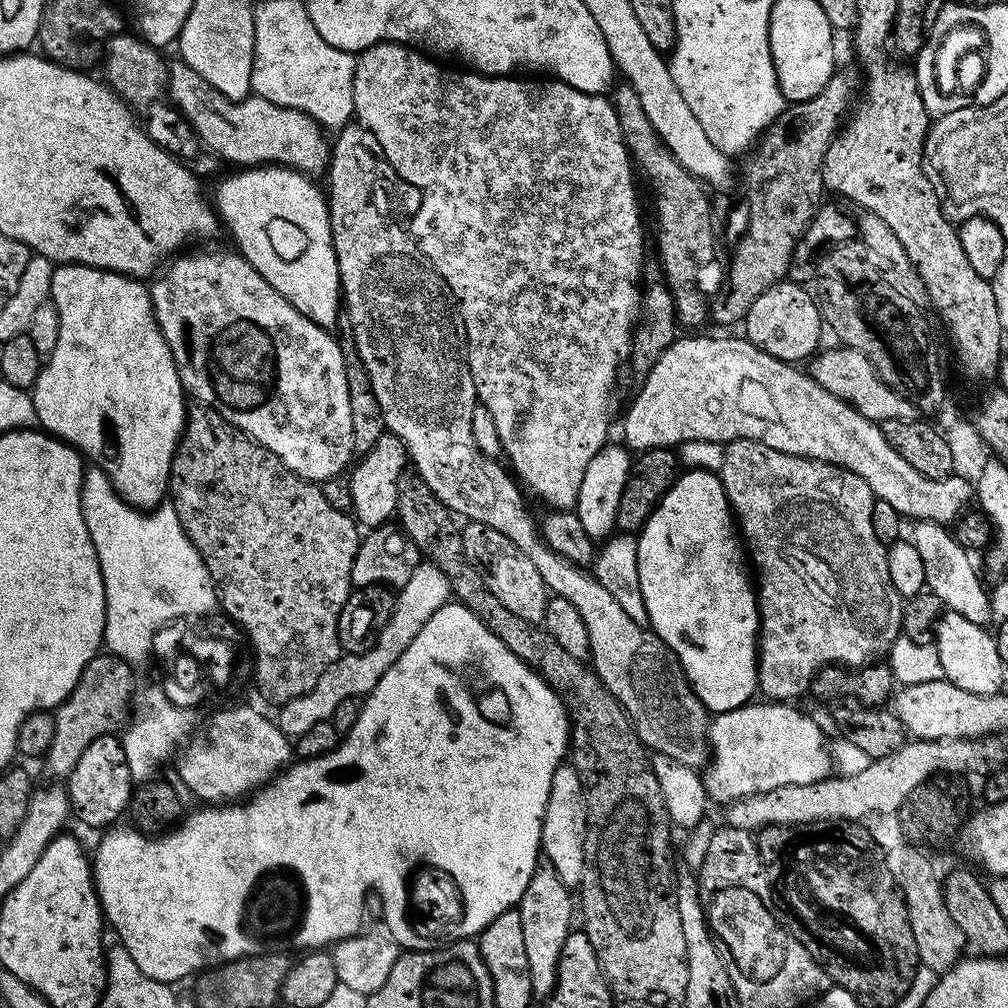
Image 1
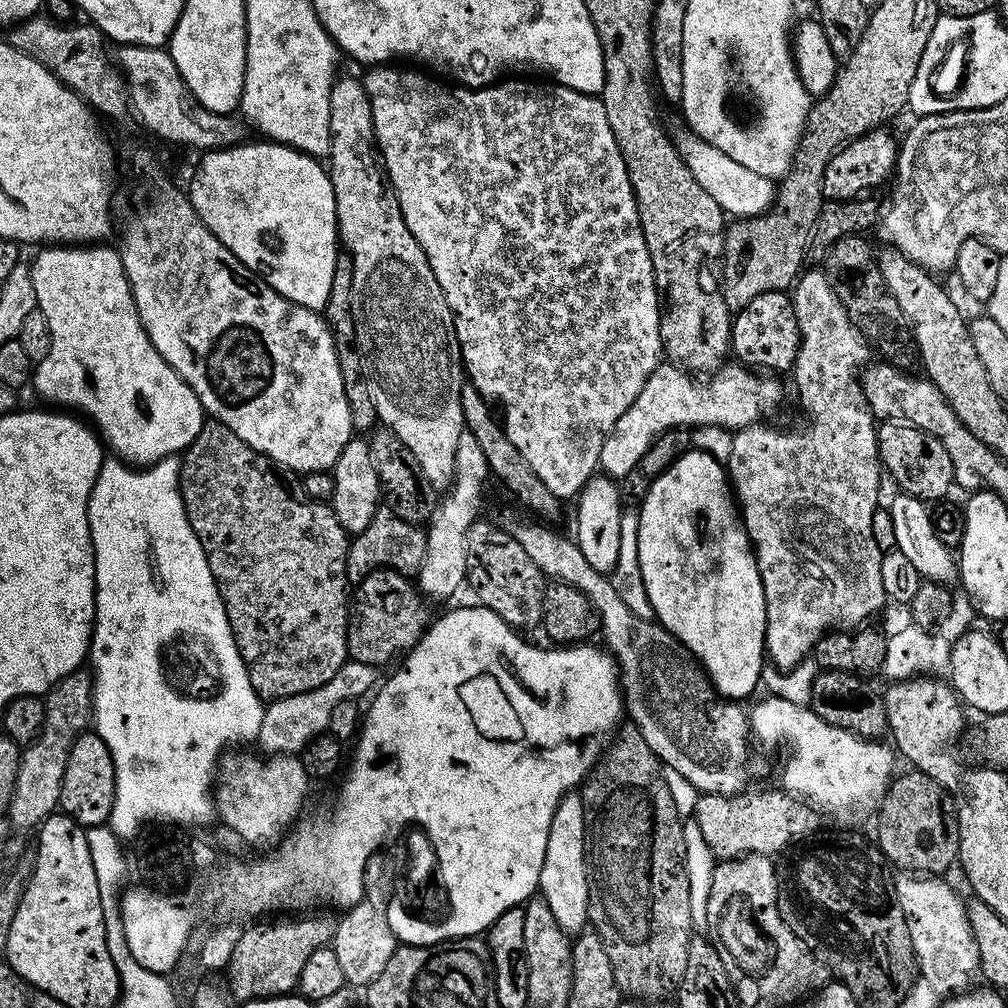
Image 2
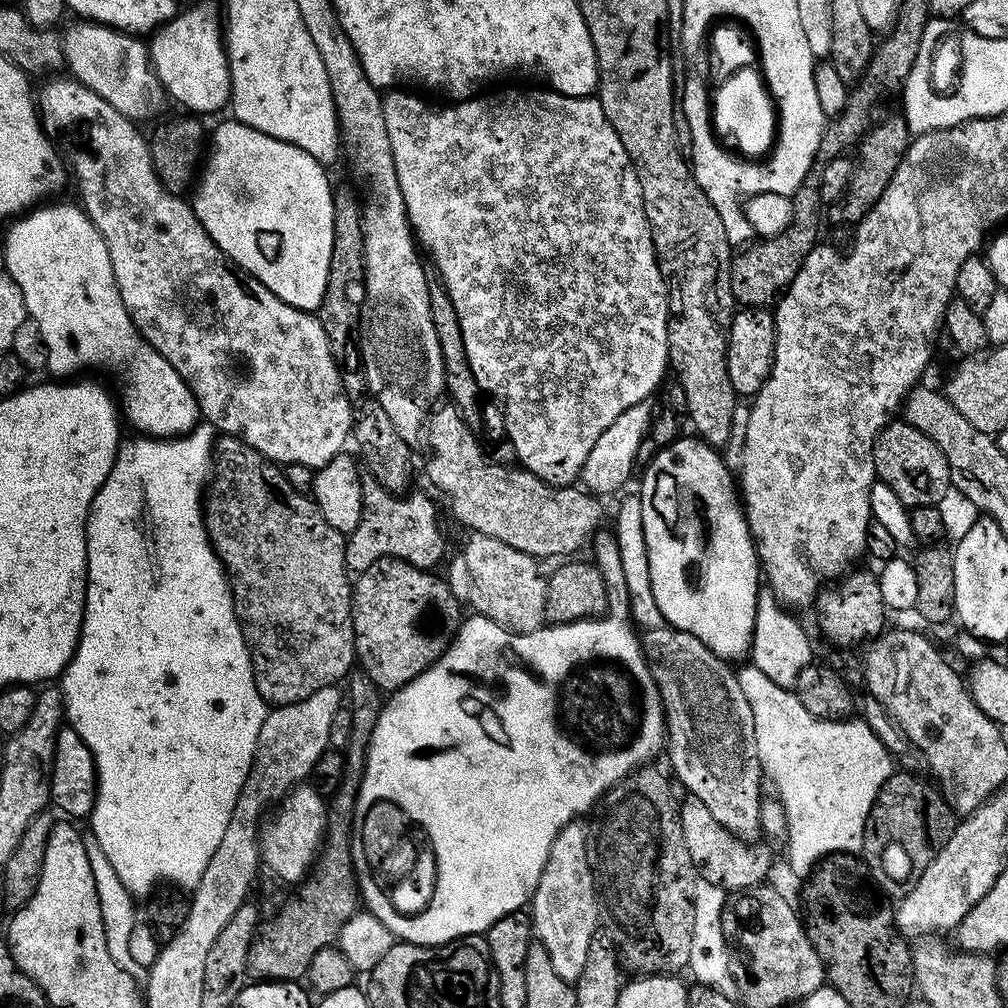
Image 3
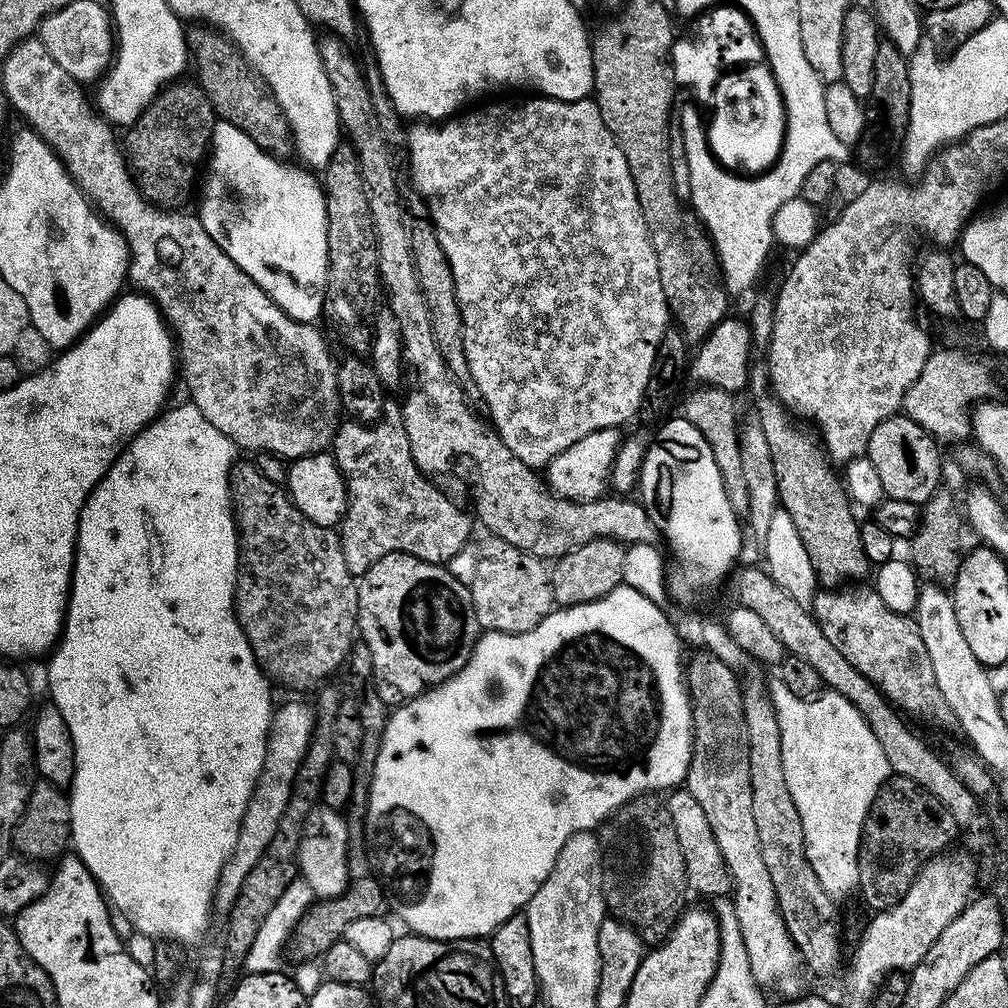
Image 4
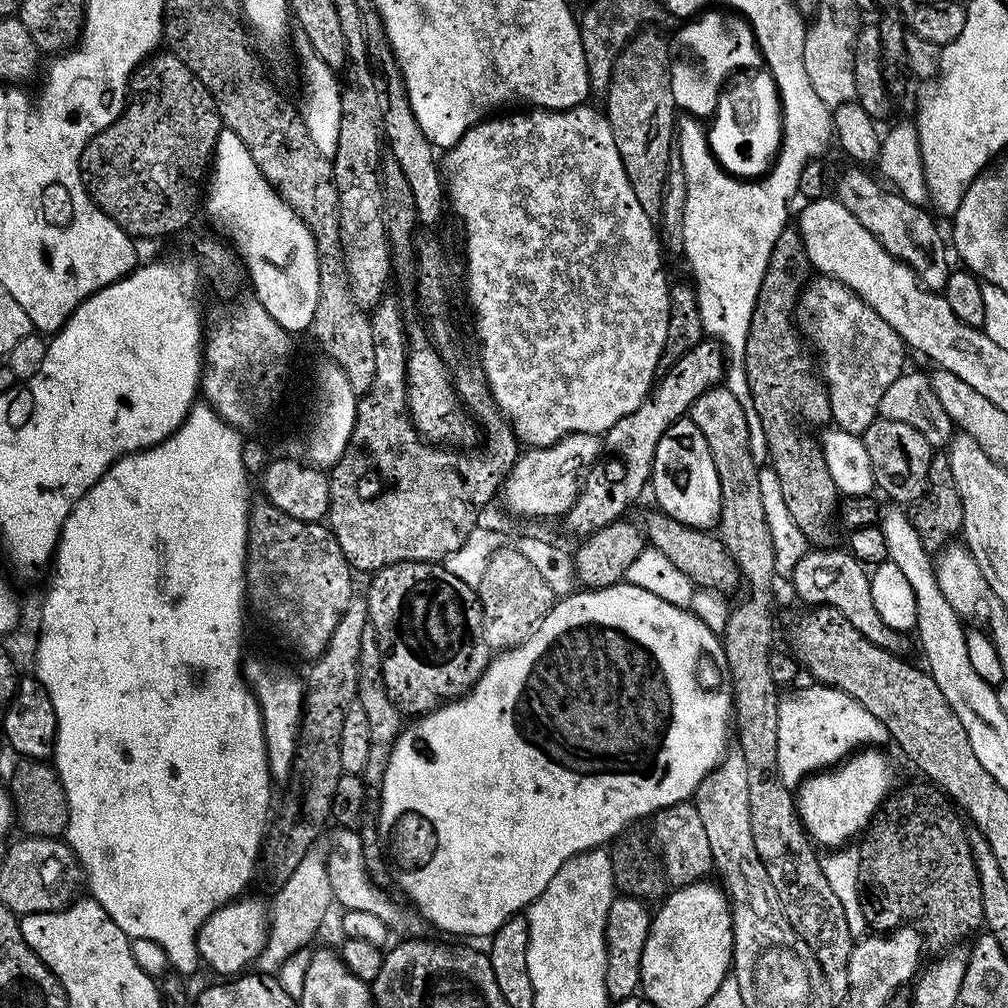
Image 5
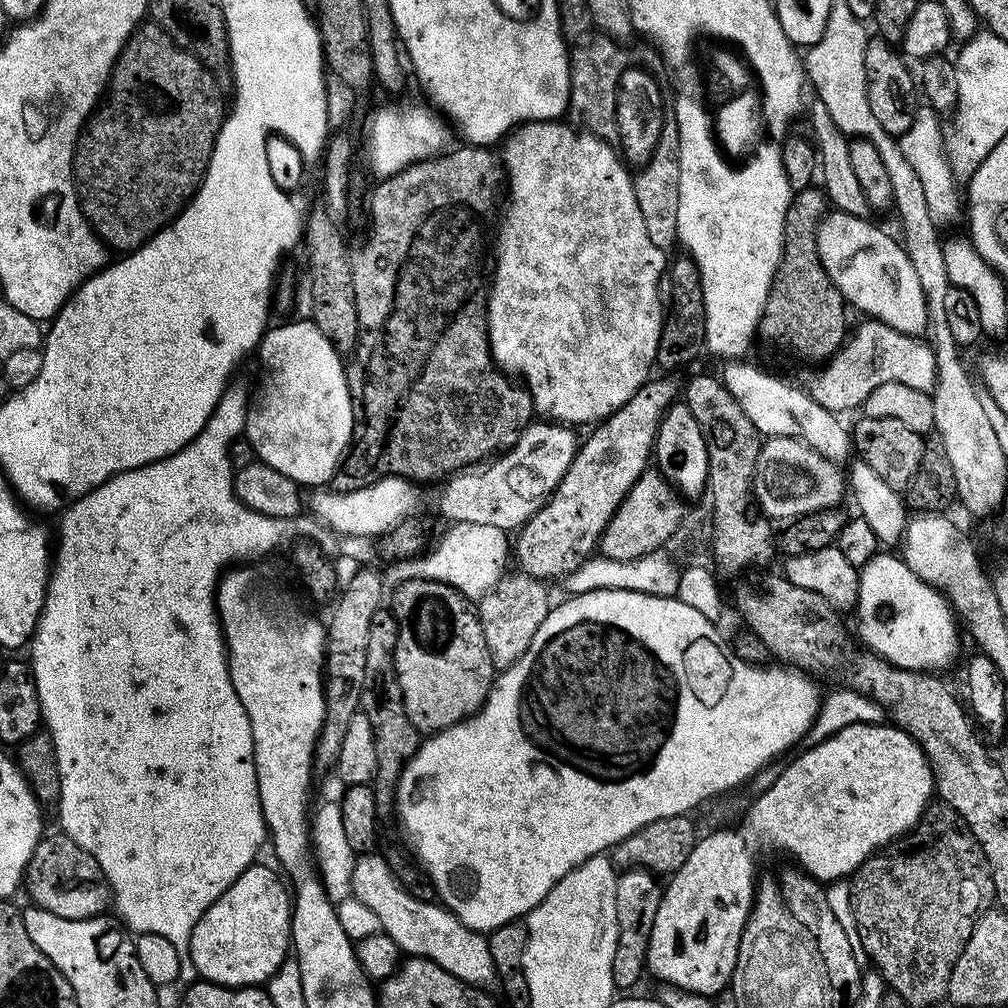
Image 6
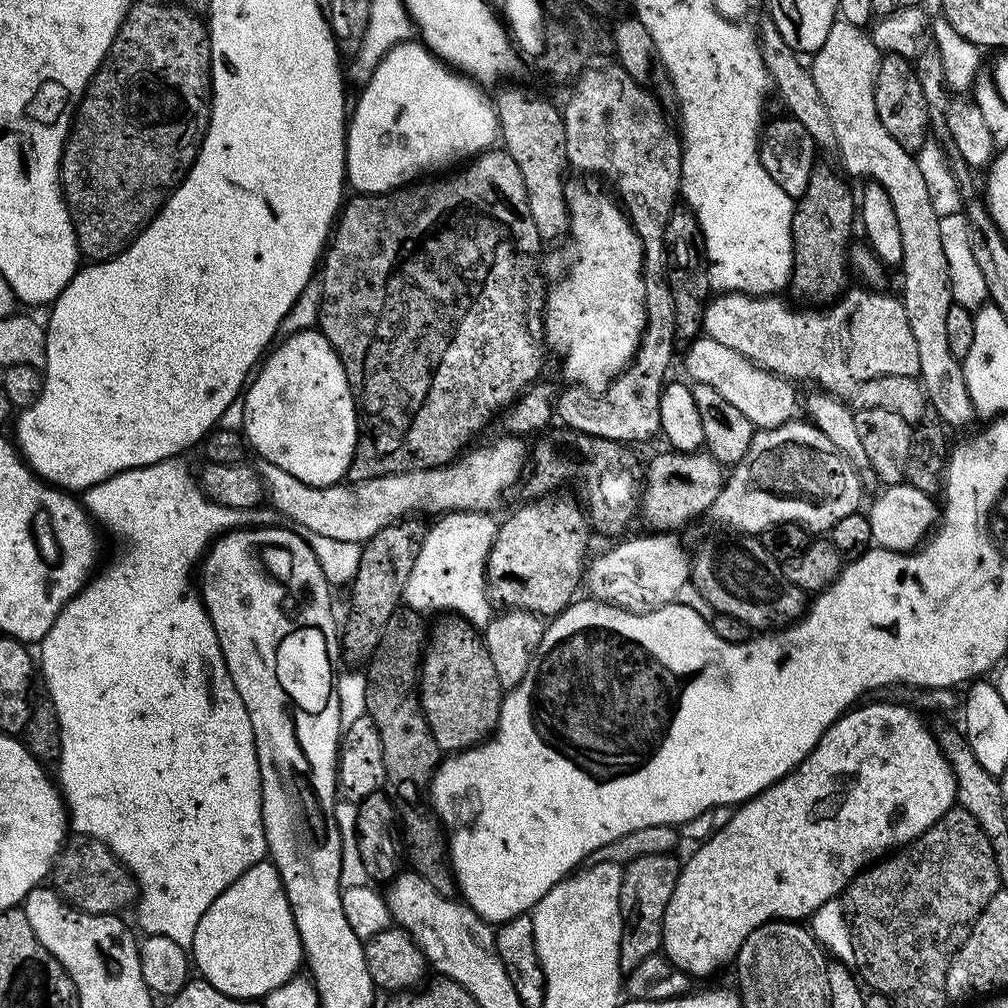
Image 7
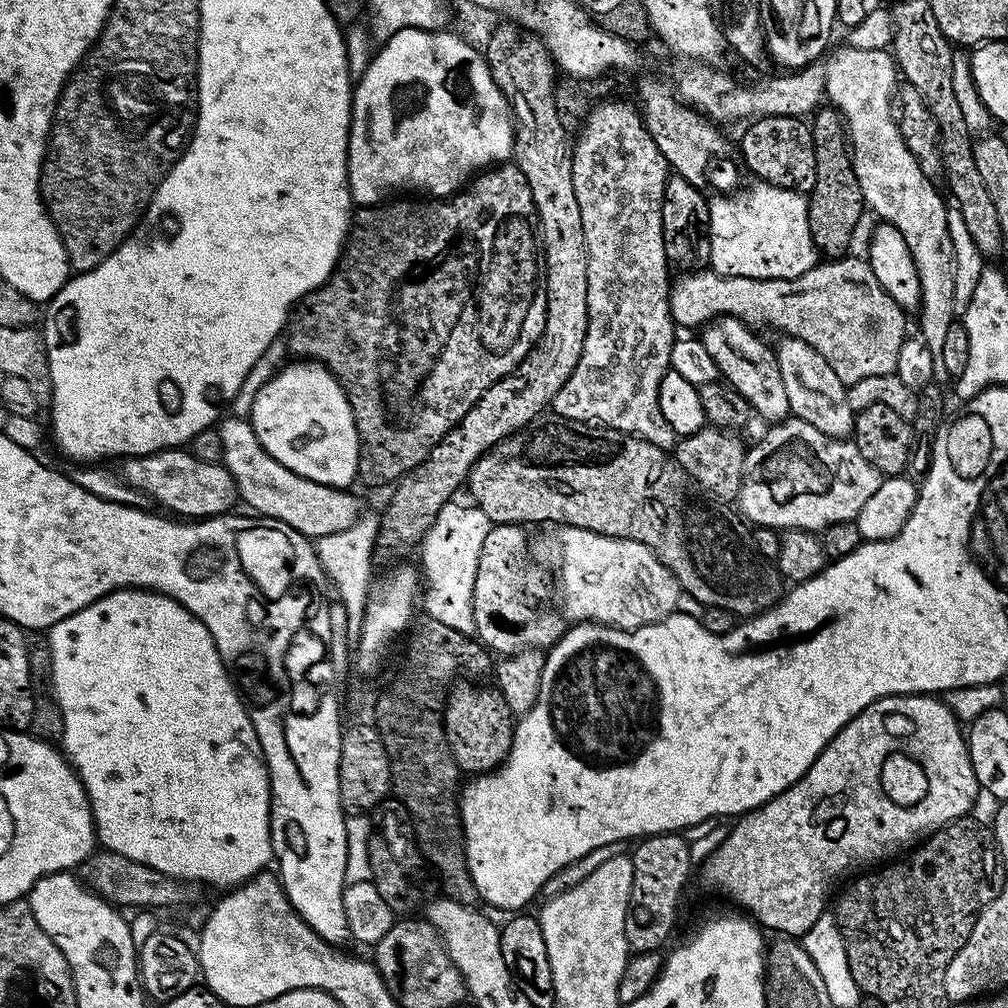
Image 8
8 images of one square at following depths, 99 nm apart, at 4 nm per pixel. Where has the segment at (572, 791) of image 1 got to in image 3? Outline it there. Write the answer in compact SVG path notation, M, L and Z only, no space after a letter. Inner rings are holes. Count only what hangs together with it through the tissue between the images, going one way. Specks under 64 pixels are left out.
M580 818L571 820L562 826L562 830L558 830L558 838L554 838L550 846L542 878L538 878L536 892L530 901L535 939L550 954L554 970L558 970L558 974L562 974L562 978L569 982L575 982L582 974L582 966L586 966L586 954L590 952L590 938L594 938L600 924L600 902L596 898L596 883L588 865L588 824L582 821Z

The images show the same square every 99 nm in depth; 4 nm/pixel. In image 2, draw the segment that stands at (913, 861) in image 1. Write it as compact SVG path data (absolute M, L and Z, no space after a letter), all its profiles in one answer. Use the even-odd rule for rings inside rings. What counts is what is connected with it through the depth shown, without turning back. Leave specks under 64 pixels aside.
M900 874L900 877L895 877L894 887L898 906L902 906L902 914L910 930L910 942L914 946L919 979L930 982L931 988L941 998L947 998L965 991L973 983L972 975L980 972L980 955L978 942L974 942L974 934L970 930L965 901L960 901L959 894L942 880L944 879L936 874Z

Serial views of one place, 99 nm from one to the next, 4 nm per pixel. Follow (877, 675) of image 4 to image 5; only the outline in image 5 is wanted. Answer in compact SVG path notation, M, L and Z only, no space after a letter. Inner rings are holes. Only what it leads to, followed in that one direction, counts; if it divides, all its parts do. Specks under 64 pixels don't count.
M828 546L823 550L809 550L794 566L790 583L793 590L805 600L805 605L825 604L834 610L842 610L842 614L846 614L846 619L850 621L850 626L854 626L854 630L870 638L870 642L897 654L905 651L903 649L905 637L890 626L886 626L878 610L874 610L874 594L869 569L854 559L851 552L847 550L839 552L836 546Z

